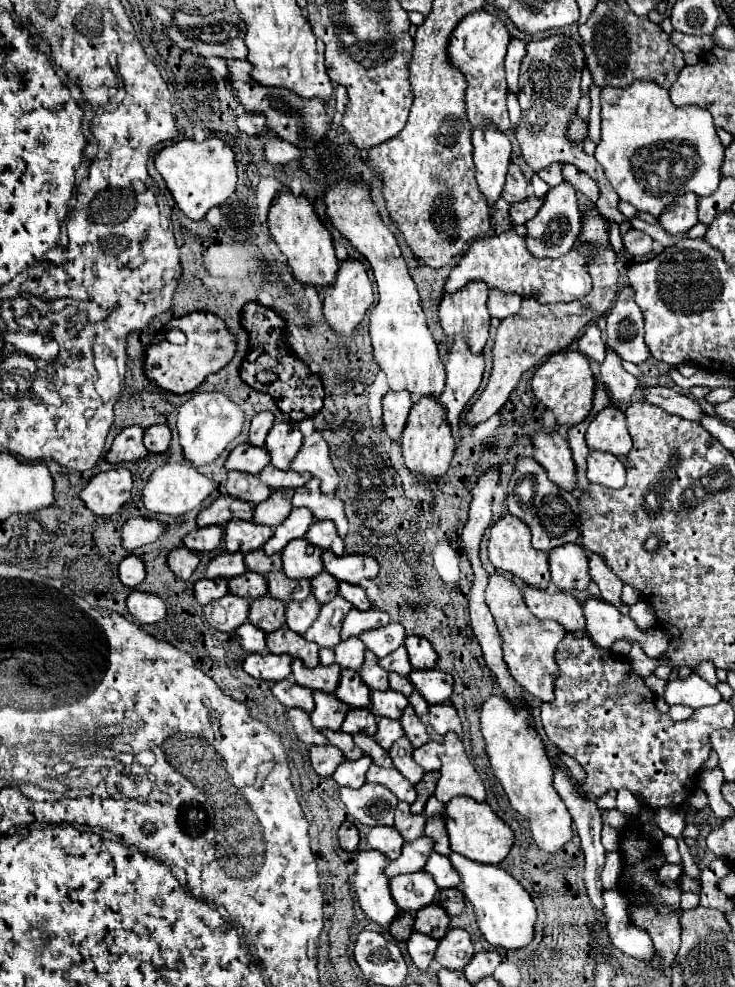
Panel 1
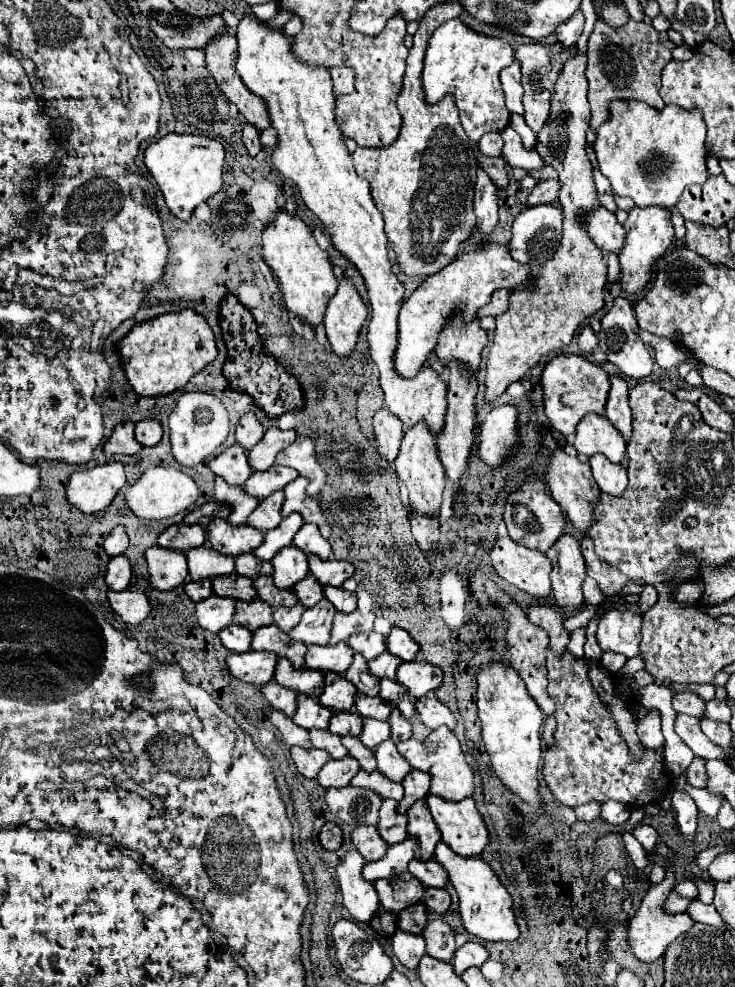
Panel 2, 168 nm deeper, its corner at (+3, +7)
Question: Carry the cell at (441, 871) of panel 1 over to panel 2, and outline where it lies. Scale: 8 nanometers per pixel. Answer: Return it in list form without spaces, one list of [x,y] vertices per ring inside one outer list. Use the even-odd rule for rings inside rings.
[[[413,858],[409,862],[409,872],[423,884],[423,886],[431,886],[431,888],[443,888],[447,884],[447,872],[443,872],[443,868],[439,866],[439,862],[435,860],[427,860],[421,862],[417,858]]]

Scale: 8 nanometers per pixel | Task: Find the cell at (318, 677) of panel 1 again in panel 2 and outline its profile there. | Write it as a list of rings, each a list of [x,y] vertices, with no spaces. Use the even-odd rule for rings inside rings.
[[[279,658],[275,666],[275,682],[291,688],[299,694],[307,694],[311,698],[319,698],[319,692],[323,692],[323,674],[313,670],[295,670],[291,668],[291,662]]]

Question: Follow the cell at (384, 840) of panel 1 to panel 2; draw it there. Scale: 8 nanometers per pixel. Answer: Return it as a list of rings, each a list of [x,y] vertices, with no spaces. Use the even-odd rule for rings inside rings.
[[[357,826],[351,832],[351,842],[355,850],[359,850],[359,854],[365,858],[365,862],[375,862],[383,858],[389,848],[375,826]]]

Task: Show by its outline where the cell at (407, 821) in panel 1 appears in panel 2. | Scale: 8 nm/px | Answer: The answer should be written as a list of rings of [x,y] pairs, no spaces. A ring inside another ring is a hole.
[[[383,800],[381,808],[379,808],[379,822],[377,822],[377,830],[379,836],[383,836],[383,840],[393,846],[399,844],[407,838],[405,826],[407,826],[407,816],[397,814],[397,802],[395,800]]]

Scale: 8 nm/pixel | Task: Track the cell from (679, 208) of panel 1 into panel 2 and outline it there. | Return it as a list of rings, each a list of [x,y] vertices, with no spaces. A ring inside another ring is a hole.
[[[649,206],[649,208],[633,208],[629,212],[629,218],[623,224],[627,232],[627,242],[623,244],[619,256],[619,286],[621,292],[627,298],[635,298],[635,294],[641,294],[653,274],[655,260],[665,256],[667,248],[673,244],[673,226],[671,226],[671,210],[659,208],[659,206]]]

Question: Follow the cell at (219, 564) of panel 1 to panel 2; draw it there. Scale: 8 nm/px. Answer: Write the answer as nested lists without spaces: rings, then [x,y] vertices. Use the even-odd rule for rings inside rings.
[[[199,546],[199,548],[187,550],[185,558],[187,558],[191,580],[229,576],[235,570],[235,560],[231,556],[223,556],[209,546]]]

